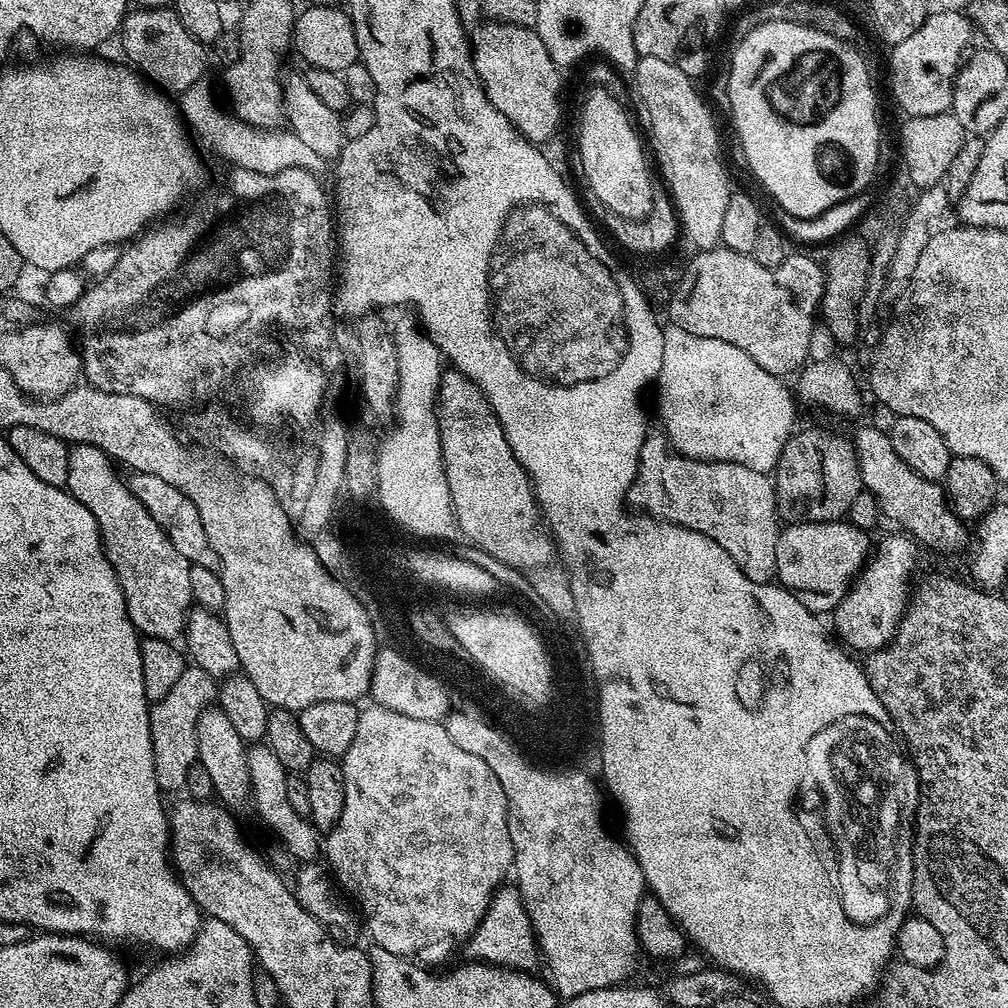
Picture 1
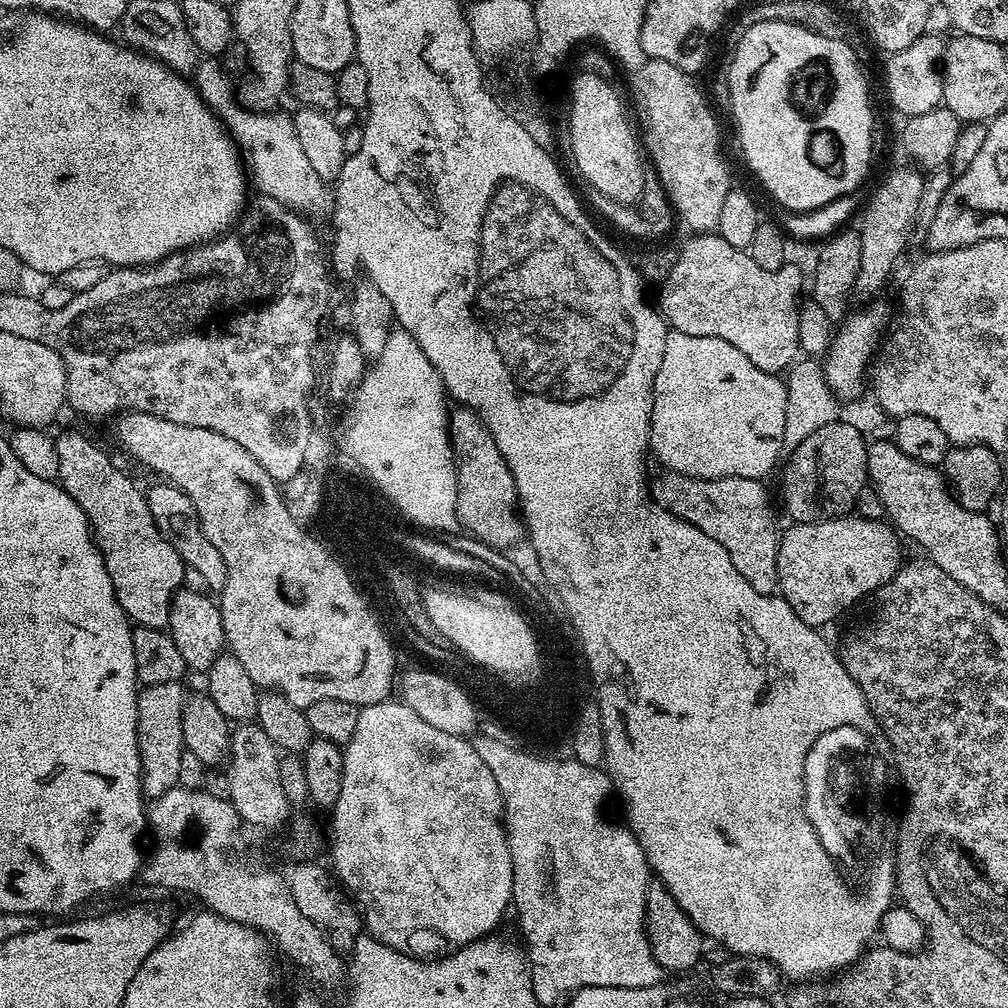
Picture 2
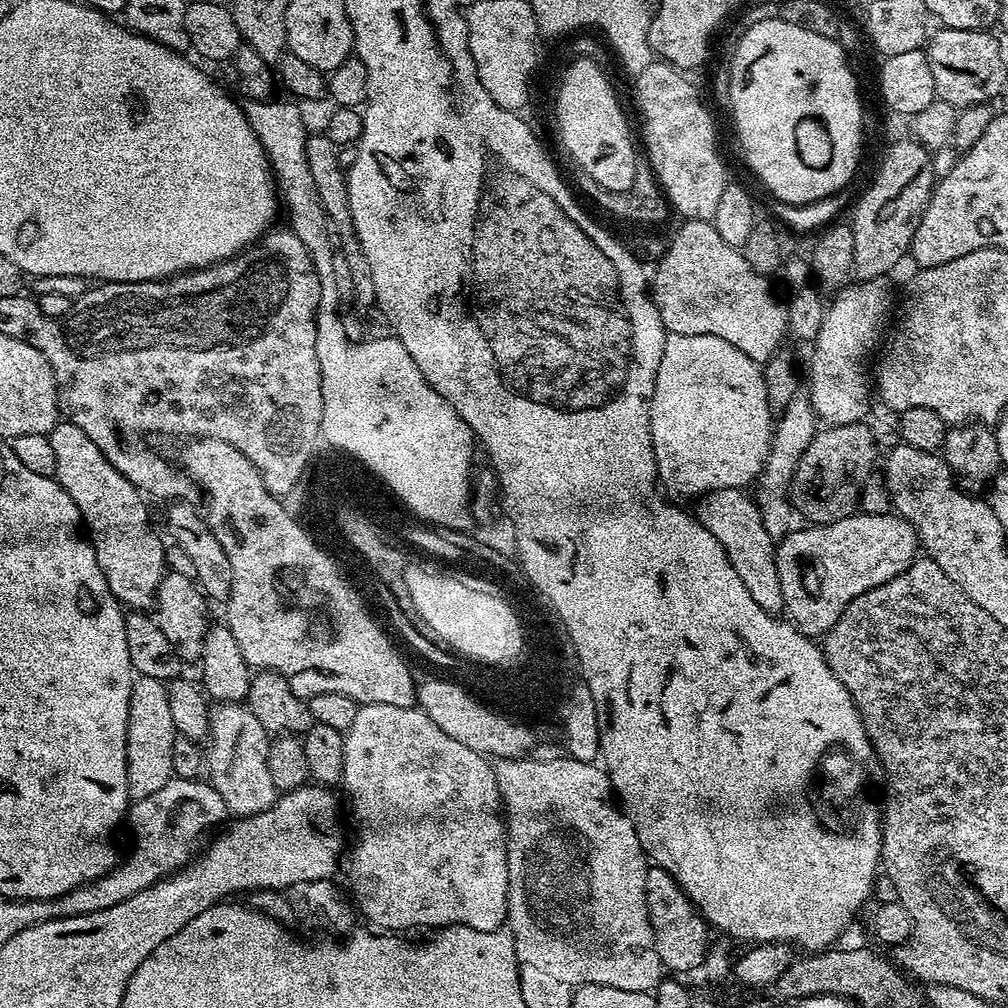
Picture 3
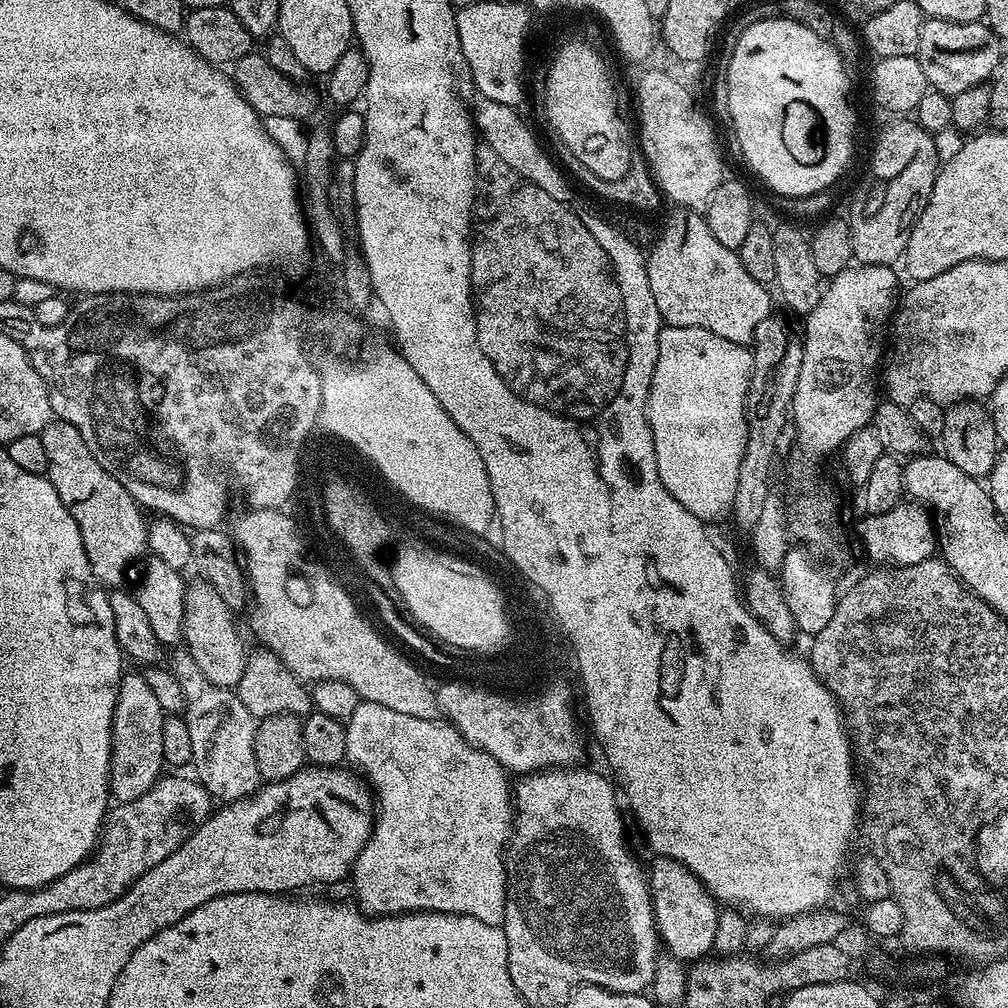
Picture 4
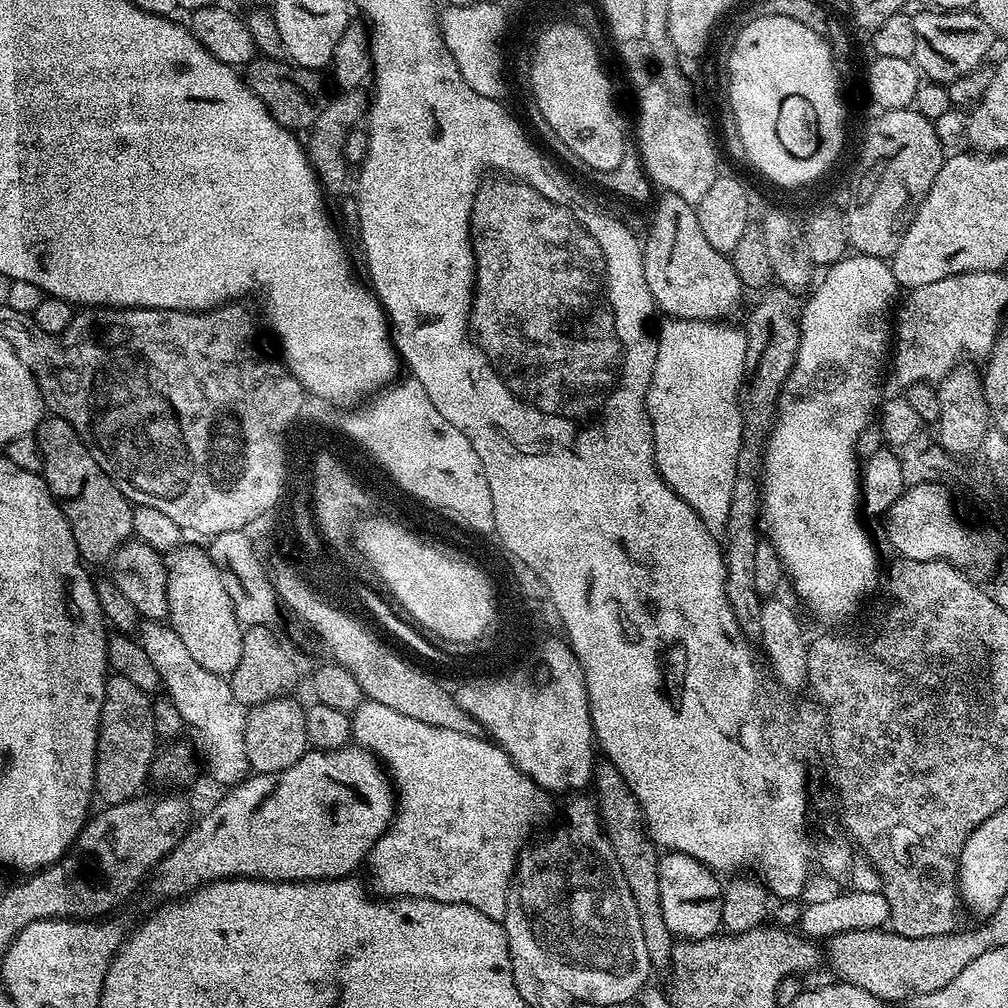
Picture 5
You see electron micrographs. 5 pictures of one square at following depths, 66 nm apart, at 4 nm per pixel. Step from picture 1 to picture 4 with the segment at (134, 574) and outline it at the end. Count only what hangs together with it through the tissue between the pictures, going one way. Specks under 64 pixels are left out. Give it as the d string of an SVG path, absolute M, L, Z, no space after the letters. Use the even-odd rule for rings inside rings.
M53 418L42 429L40 437L42 447L50 458L47 478L54 490L58 490L62 506L66 506L74 522L78 522L82 546L86 550L86 558L90 558L94 574L105 588L119 589L123 585L120 583L123 582L128 567L149 551L149 521L146 519L145 509L136 503L126 486L122 486L122 482L111 476L102 466L102 462L94 458L90 446L86 446L86 438L82 438L82 434L78 434L78 430L70 426L70 422Z

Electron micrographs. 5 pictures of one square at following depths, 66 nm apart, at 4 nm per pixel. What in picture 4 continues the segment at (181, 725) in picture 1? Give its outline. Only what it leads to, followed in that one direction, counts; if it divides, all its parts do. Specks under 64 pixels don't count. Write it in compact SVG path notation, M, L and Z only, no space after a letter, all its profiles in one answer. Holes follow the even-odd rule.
M136 670L125 671L120 677L120 693L112 719L112 761L110 770L110 796L113 801L125 804L142 798L160 781L166 763L163 756L163 722L166 714L158 704L158 697L146 686L143 675Z

